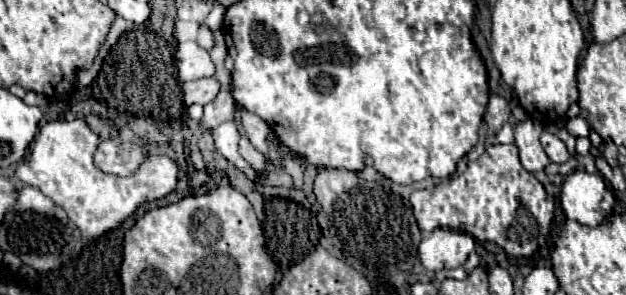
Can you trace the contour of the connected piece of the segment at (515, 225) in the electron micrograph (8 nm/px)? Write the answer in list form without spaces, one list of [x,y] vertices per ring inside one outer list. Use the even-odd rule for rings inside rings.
[[[489,144],[475,162],[469,162],[461,176],[453,176],[435,188],[415,190],[411,204],[423,232],[447,226],[463,230],[477,240],[489,240],[499,246],[505,242],[503,248],[511,258],[533,256],[543,240],[549,238],[551,224],[555,222],[555,200],[547,196],[535,174],[521,166],[519,150],[511,144]]]

